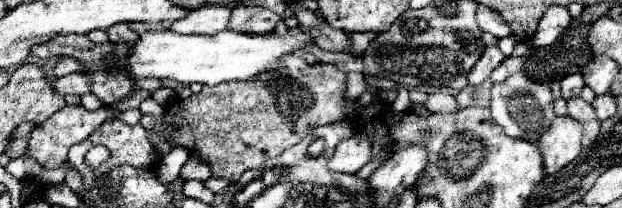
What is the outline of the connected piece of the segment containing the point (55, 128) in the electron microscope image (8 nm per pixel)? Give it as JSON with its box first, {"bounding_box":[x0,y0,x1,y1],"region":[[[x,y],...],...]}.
{"bounding_box":[26,106,142,168],"region":[[[64,106],[54,116],[50,116],[46,122],[42,122],[40,126],[34,128],[32,138],[28,142],[28,154],[26,156],[38,160],[46,168],[58,168],[58,166],[62,166],[66,162],[66,154],[68,154],[68,148],[72,144],[78,144],[78,142],[86,140],[98,126],[102,126],[106,120],[110,120],[114,116],[119,117],[129,125],[135,125],[140,122],[142,112],[138,108],[116,110],[112,106],[100,106],[98,110],[86,110],[84,106]]]}

